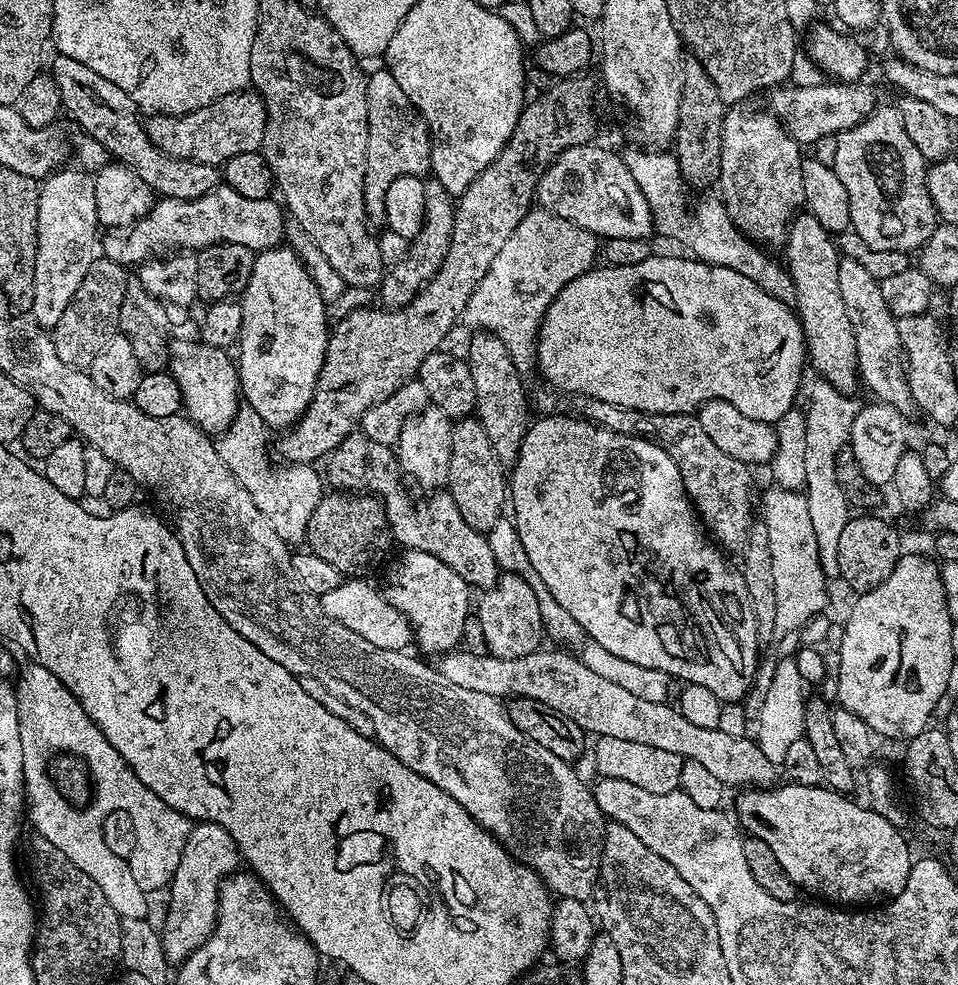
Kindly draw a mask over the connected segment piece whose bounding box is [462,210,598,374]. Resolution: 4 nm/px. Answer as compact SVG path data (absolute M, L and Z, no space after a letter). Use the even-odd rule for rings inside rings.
M540 210L537 213L537 216L524 216L514 234L510 234L506 246L498 250L498 258L490 262L486 278L482 278L474 294L470 294L462 317L469 329L493 332L502 338L521 374L527 373L528 363L531 365L536 359L540 321L552 299L598 260L598 240L592 233L567 220L559 220L550 212Z

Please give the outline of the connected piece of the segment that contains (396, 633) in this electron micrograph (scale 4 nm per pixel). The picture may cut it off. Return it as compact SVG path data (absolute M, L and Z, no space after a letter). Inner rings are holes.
M348 578L334 590L330 590L325 596L319 597L325 614L334 622L340 622L346 626L346 630L354 630L354 634L362 634L366 642L374 642L382 650L394 650L399 652L407 649L413 643L412 625L388 600L383 591L368 585L364 578Z

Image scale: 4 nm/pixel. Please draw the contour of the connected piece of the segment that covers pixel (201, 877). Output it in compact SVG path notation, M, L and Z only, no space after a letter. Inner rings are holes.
M207 822L192 824L182 858L170 881L172 893L168 896L168 913L164 916L164 928L159 933L169 965L183 964L194 950L211 938L216 928L216 917L220 915L220 888L241 864L238 846L225 828Z

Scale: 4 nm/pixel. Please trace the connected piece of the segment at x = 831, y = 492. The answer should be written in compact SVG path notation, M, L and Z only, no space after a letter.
M822 378L816 379L810 390L810 402L805 407L806 415L806 480L804 495L810 522L813 523L814 536L818 543L819 561L825 579L836 580L840 577L838 566L838 545L842 538L843 527L850 518L850 506L846 496L838 485L836 460L837 454L851 439L853 419L860 409L859 402L852 400L845 393L836 391Z

